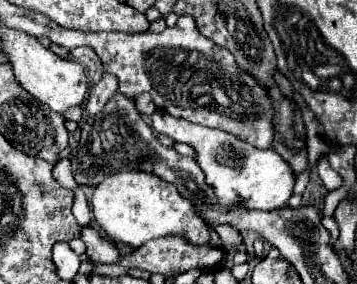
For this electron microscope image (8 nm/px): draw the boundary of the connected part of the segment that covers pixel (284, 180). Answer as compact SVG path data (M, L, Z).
M154 111L150 115L150 123L156 133L164 133L176 141L188 143L198 151L196 163L206 173L206 181L214 187L214 193L222 205L232 205L236 201L246 205L248 209L272 211L288 205L290 197L294 195L296 175L274 149L256 149L222 129L194 125L186 119L176 119L164 111Z

